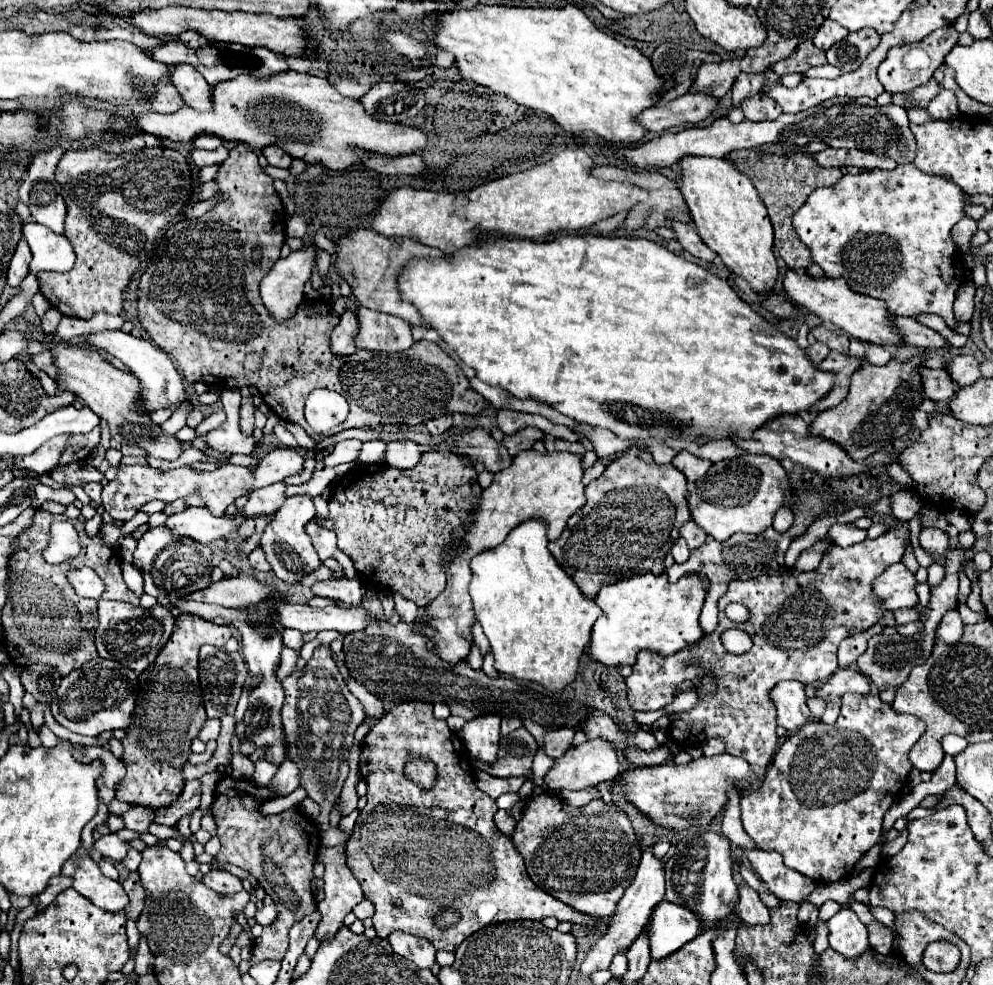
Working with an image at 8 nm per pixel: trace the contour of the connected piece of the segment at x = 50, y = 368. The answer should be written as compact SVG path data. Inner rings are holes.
M47 350L37 352L37 354L31 354L31 362L33 362L39 370L43 370L43 372L47 372L51 378L55 378L55 364L53 364L51 354L49 354Z

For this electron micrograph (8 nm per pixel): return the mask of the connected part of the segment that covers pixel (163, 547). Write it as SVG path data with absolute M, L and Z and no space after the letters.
M149 528L135 552L133 552L133 566L143 574L145 580L145 594L149 596L171 596L171 598L183 598L191 592L197 592L205 586L209 586L209 576L213 570L213 562L211 562L211 548L203 546L201 542L197 544L191 538L177 538L171 532L167 532L167 528Z

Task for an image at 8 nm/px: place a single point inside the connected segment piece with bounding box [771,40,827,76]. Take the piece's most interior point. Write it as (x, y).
(806, 55)

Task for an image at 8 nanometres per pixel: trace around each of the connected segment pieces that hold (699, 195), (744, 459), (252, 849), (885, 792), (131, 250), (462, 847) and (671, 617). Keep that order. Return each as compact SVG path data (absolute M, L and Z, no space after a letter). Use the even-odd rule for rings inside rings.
M687 156L679 164L683 168L681 194L691 210L691 218L701 240L715 250L723 264L735 276L743 278L753 292L769 296L779 276L773 254L773 228L767 208L751 180L723 158Z
M743 454L713 464L705 478L689 484L687 504L691 510L691 520L705 534L713 536L717 542L723 542L737 532L759 534L769 528L775 512L783 506L787 488L789 478L779 460L761 454Z
M225 778L217 786L213 800L213 818L217 822L217 836L221 840L221 850L217 860L221 864L233 864L251 872L263 890L273 898L277 906L277 918L263 928L263 934L253 940L251 964L261 960L283 960L287 952L287 932L303 916L317 908L311 892L313 862L319 850L319 830L311 824L297 808L285 810L279 816L259 816L259 806L269 798L267 788L249 786L251 790L241 790L235 780ZM295 822L295 834L287 824Z
M845 694L835 724L813 720L787 736L759 790L741 796L741 822L745 832L757 848L779 852L787 868L797 870L819 884L837 882L849 876L859 858L877 844L883 814L909 780L913 768L909 750L923 736L923 726L925 722L921 718L897 714L891 704L883 702L877 694Z
M69 148L55 168L55 178L63 188L63 198L67 204L65 218L65 236L71 240L77 262L69 272L41 272L39 284L41 294L65 316L75 316L89 320L95 312L121 314L123 312L123 294L129 286L129 280L137 268L153 254L157 246L157 234L173 216L181 216L187 208L191 196L191 176L189 164L183 154L169 148L143 148L127 154L107 154L99 148L73 150Z
M403 702L393 706L373 724L361 744L359 774L367 782L369 792L367 806L359 812L351 840L347 842L347 858L365 898L375 904L373 928L377 936L389 938L393 932L405 932L427 938L437 950L453 952L467 936L495 922L525 918L543 920L545 916L555 916L559 922L571 920L573 924L595 926L597 918L571 910L571 906L555 900L529 880L521 854L513 848L513 842L497 830L493 816L499 808L493 798L477 788L471 756L463 748L463 742L453 730L449 730L447 722L433 716L433 704L429 702ZM411 758L431 760L437 766L437 782L431 790L419 788L419 784L405 776L405 764ZM395 898L403 902L401 908L391 904ZM443 906L453 906L461 912L461 920L449 930L439 930L433 922L433 916Z
M643 574L643 576L633 576L627 580L621 580L613 586L605 586L599 590L595 602L601 608L601 616L597 618L595 626L593 626L593 634L591 634L591 646L589 646L589 654L593 660L605 664L605 666L633 666L637 652L643 648L649 648L653 652L659 654L675 654L691 644L695 644L697 640L701 640L705 636L705 632L699 626L699 612L703 608L707 596L707 588L703 584L703 580L699 576L683 576L677 582L669 582L667 574Z

